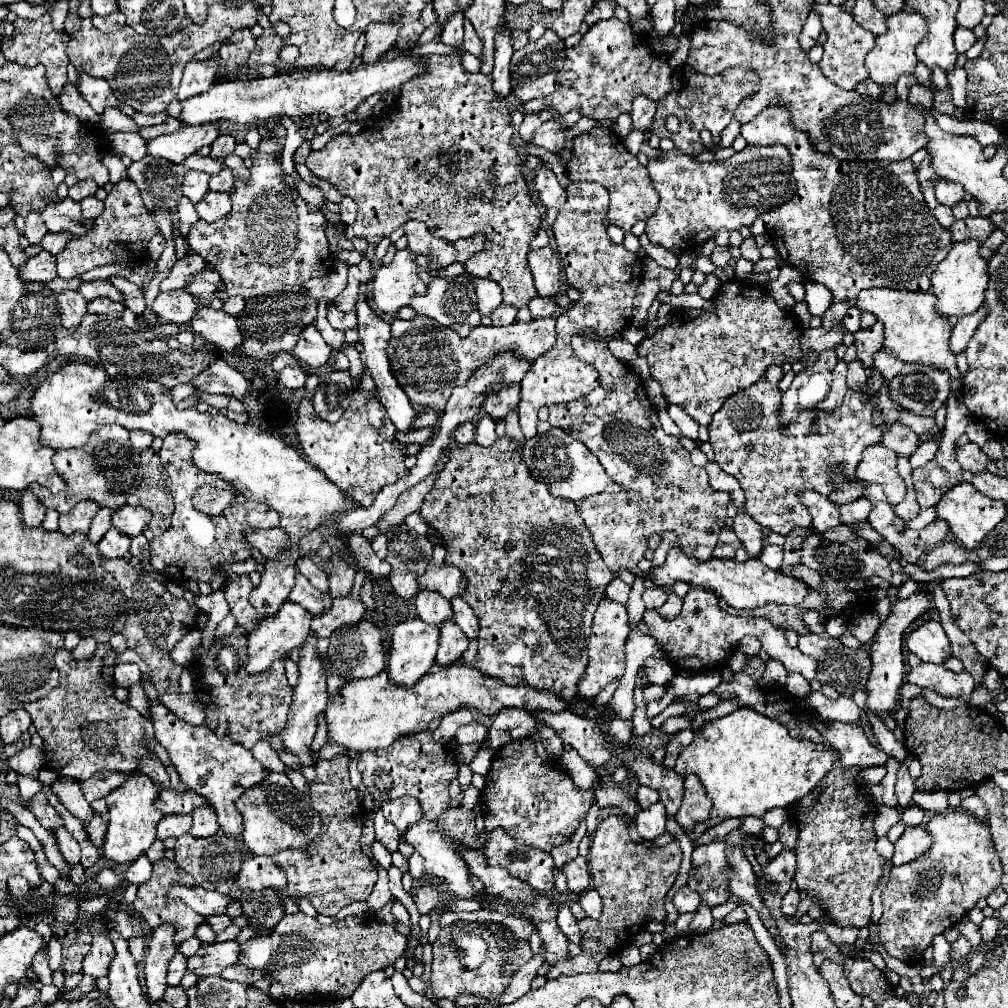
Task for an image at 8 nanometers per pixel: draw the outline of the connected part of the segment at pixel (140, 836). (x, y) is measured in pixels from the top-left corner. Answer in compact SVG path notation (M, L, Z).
M132 776L118 790L106 796L106 802L110 808L110 820L108 820L108 832L106 832L102 850L110 862L130 864L152 846L152 842L156 840L156 826L164 816L154 806L158 792L160 792L160 786L156 786L148 776Z

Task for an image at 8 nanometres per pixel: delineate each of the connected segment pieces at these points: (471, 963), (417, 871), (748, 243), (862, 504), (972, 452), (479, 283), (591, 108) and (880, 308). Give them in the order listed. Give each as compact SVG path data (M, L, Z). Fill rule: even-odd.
M454 924L454 930L452 930L452 944L456 944L458 950L462 950L462 960L460 964L468 970L476 970L478 964L484 962L484 954L488 950L488 944L484 942L482 936L474 934L474 932L464 932L462 926L456 926Z
M414 852L414 854L412 854L408 860L410 860L410 870L408 870L408 872L410 872L410 876L412 876L414 880L422 880L422 878L426 876L424 858L422 858L420 854L416 854L416 852Z
M752 236L742 242L740 250L742 250L742 258L746 258L746 260L750 260L750 262L758 262L758 260L760 260L760 248L756 246L756 242L754 242Z
M859 498L854 502L848 502L840 506L840 520L844 524L853 524L863 520L868 520L871 511L871 503L866 498Z
M972 442L960 446L960 448L956 450L956 458L958 458L958 462L962 464L964 470L970 470L970 472L974 472L974 474L986 470L986 456L984 456L982 450L980 450L976 444L972 444Z
M468 276L468 280L472 280L474 288L476 288L478 312L482 316L490 316L492 310L496 310L496 306L502 304L502 290L500 290L500 286L496 286L496 282L484 280L484 278L472 278L472 276Z
M610 18L596 22L582 40L566 48L566 58L562 70L556 74L556 90L546 98L530 100L522 106L524 112L542 112L552 110L554 116L564 116L570 110L580 110L582 116L596 122L616 120L624 112L632 112L632 100L636 96L646 96L650 100L660 100L672 90L672 70L666 58L652 52L648 46L648 56L640 56L636 50L638 36L632 32L632 26Z
M870 288L862 290L856 298L856 306L864 312L874 314L884 324L882 348L890 350L902 362L918 362L938 370L948 372L954 380L959 380L956 356L950 350L952 326L946 316L940 316L934 306L936 298L930 292L910 292L892 288Z

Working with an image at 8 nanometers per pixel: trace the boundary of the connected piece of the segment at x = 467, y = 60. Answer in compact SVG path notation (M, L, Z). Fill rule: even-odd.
M464 52L464 54L460 56L460 60L462 60L462 68L464 68L466 72L478 72L478 70L480 70L480 60L478 60L476 56L472 56L470 52Z

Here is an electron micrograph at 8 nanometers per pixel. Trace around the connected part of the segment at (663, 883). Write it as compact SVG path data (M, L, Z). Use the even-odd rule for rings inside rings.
M608 816L602 820L598 830L592 836L590 844L590 874L592 874L592 886L604 900L604 912L598 920L580 920L580 932L584 934L582 952L574 958L568 958L566 962L556 962L552 970L545 975L547 980L556 976L574 976L584 972L598 972L600 960L606 956L618 954L622 948L632 944L634 934L638 934L650 920L664 922L666 910L664 910L664 896L672 888L680 862L682 862L682 848L678 840L672 840L664 848L646 848L644 844L634 842L628 836L626 820L624 816Z

